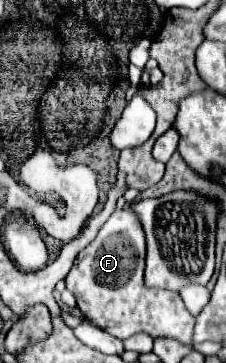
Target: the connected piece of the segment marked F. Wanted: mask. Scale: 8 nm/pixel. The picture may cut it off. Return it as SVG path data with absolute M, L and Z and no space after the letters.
M115 210L101 226L97 238L77 256L73 270L65 278L65 286L75 294L81 318L109 332L119 340L127 340L139 332L155 338L171 338L181 344L193 344L195 316L185 310L177 292L147 288L143 282L145 266L145 234L137 216L129 210Z

